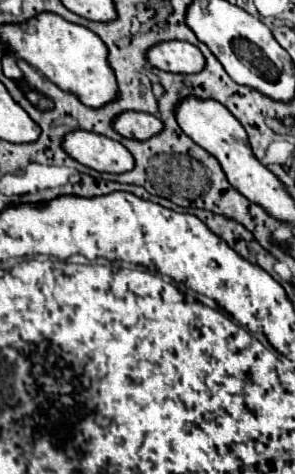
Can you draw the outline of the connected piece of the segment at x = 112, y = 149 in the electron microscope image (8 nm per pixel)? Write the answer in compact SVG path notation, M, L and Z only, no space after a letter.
M73 130L65 134L61 146L71 158L97 172L121 174L133 168L131 152L123 144L95 132Z

